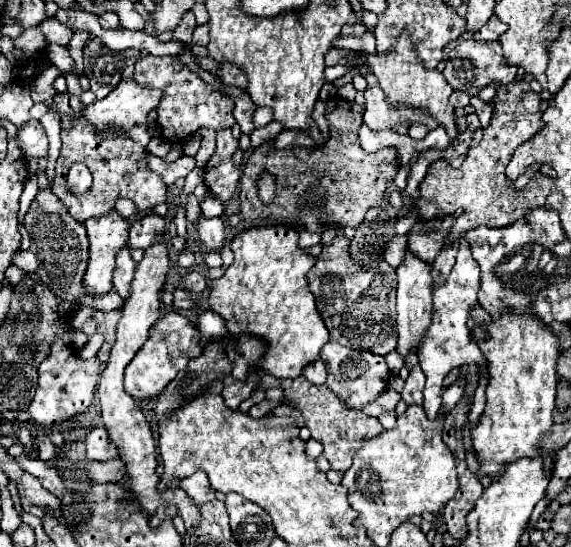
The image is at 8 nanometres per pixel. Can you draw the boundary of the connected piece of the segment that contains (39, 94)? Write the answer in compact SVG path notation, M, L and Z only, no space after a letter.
M49 65L47 69L41 69L37 75L35 83L31 85L33 89L33 101L35 103L45 103L45 99L51 99L57 91L53 89L53 81L59 77L59 69L55 65Z

